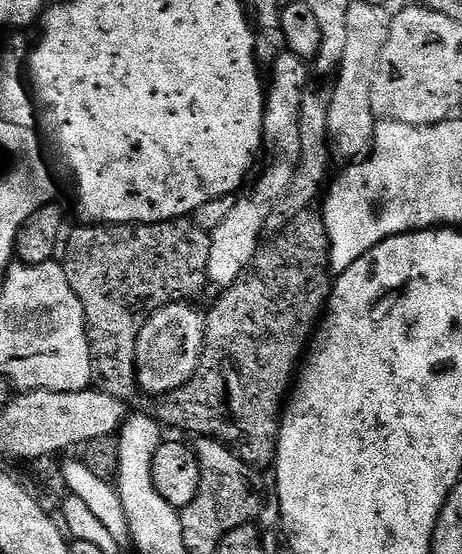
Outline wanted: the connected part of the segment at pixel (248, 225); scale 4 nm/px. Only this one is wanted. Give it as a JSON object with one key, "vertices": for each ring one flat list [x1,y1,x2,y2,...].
{"vertices":[[286,50,275,58,273,70,275,72,271,75,271,83,269,79,263,108,263,138,266,150,268,152,272,151,271,164,264,169,263,176,255,184,252,182,235,199,233,209,229,209,229,214,225,216,224,223,217,225,217,229,210,232,209,235,211,248,209,249,206,278,208,280,212,279,219,286,219,289,232,287,243,276,247,266,255,260,255,253,259,250,261,240,265,235,269,213,274,209,275,202,285,194,287,187,293,181,293,173,300,161,301,136,299,124,301,122,301,112,304,110,303,94,307,91,307,71,309,75,309,67,300,56]]}

